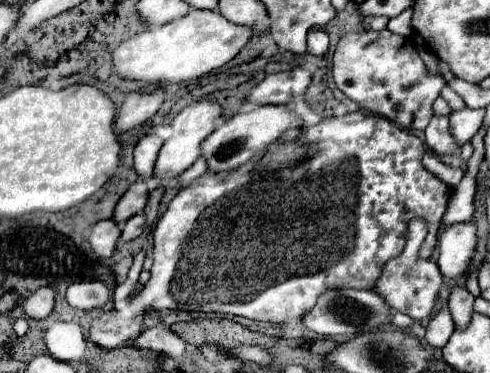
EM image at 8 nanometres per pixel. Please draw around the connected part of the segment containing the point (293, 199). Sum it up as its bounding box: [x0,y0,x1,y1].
[91,112,451,348]

